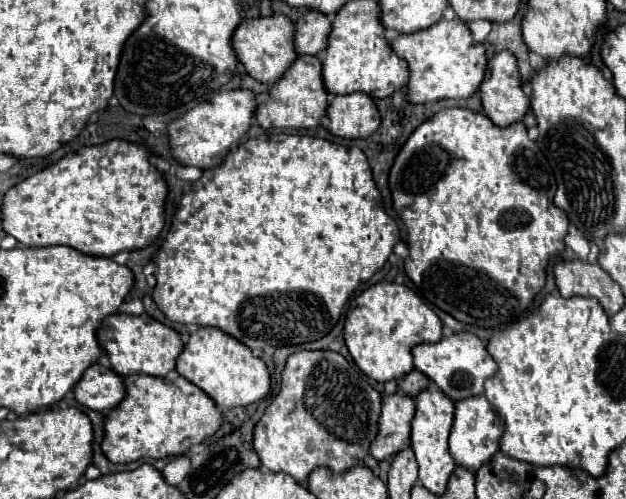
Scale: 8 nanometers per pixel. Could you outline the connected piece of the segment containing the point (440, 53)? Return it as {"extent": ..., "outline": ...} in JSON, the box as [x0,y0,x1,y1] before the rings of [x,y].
{"extent":[392,19,488,103],"outline":[[[460,19],[438,21],[428,29],[398,35],[392,41],[392,49],[398,57],[408,61],[410,81],[408,81],[408,99],[410,103],[432,103],[440,99],[466,99],[472,97],[486,75],[488,55],[482,43],[472,39],[468,25]]]}

